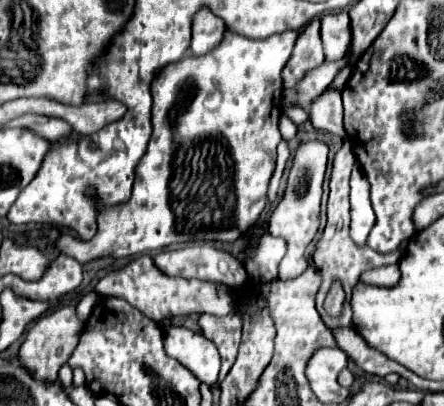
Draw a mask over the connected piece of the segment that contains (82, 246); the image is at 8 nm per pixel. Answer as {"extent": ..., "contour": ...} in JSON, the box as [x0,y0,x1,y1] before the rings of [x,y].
{"extent":[56,32,299,264],"contour":[[[225,32],[223,42],[211,50],[205,56],[191,56],[191,58],[183,58],[179,62],[171,62],[169,66],[163,66],[153,84],[151,84],[151,96],[153,96],[153,136],[149,142],[149,148],[145,152],[145,156],[141,158],[139,166],[135,168],[135,184],[133,184],[133,196],[129,198],[129,202],[119,204],[119,206],[105,206],[102,203],[98,204],[97,217],[97,234],[89,240],[83,242],[79,238],[73,237],[70,234],[61,233],[56,248],[60,253],[77,258],[81,264],[87,264],[95,258],[127,258],[127,256],[137,256],[149,250],[159,250],[171,244],[181,244],[181,242],[193,242],[193,240],[215,240],[215,242],[223,242],[223,244],[233,244],[237,242],[249,228],[253,228],[261,216],[261,212],[265,210],[267,204],[267,188],[269,188],[269,180],[275,172],[275,148],[281,142],[281,134],[277,128],[277,122],[281,118],[281,70],[285,66],[285,62],[291,56],[295,38],[299,32],[283,32],[283,35],[276,35],[273,38],[261,40],[247,40],[243,36],[237,36],[233,32]]]}

